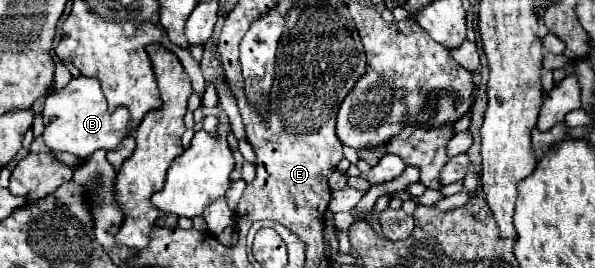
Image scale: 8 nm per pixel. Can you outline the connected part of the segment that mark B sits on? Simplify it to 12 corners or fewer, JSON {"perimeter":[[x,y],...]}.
{"perimeter":[[72,78],[46,96],[52,152],[88,158],[130,136],[98,80]]}

